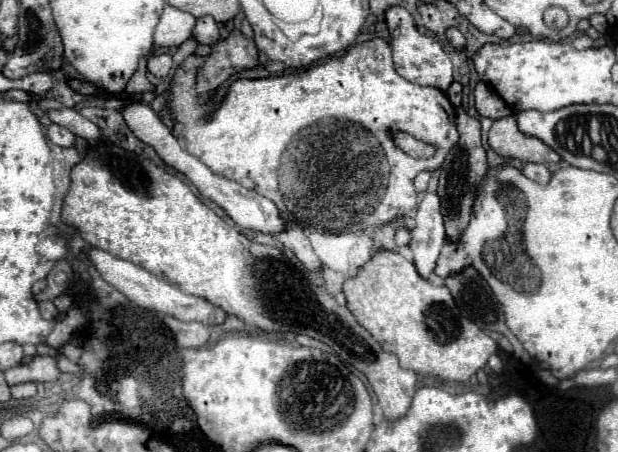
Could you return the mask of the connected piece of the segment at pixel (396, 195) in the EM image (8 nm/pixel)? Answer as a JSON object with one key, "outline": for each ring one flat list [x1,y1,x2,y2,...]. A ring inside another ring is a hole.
{"outline":[[381,38,355,44,347,50,347,54,339,58,329,58,325,60,325,64,311,66,303,72,257,78,257,80,239,78,229,86,227,96,223,98,223,102,211,114,209,120,193,124,193,126,185,126,183,130,185,150,197,156,215,174,225,176,233,182,239,182,245,188,251,188,267,196,269,200,277,204,277,208,289,222,303,228,315,228,321,232,363,232,369,226,387,224,393,218,405,216,411,210,415,210,417,206,417,192,413,186,415,176,423,170,433,172,441,168,451,146,455,146,458,140,459,134,457,134,453,118,439,104,439,90,431,86,413,84,405,80,403,76,399,76,393,68,391,46],[313,124,315,126,321,124,323,162,319,152,317,166,315,166,315,182,311,182,311,188,309,188,309,200,289,210,279,192,279,182,277,182,279,162,289,140,297,132],[397,132,407,132,423,142,435,144,439,150,435,152,435,156,427,160,415,160,395,146,393,134]]}

